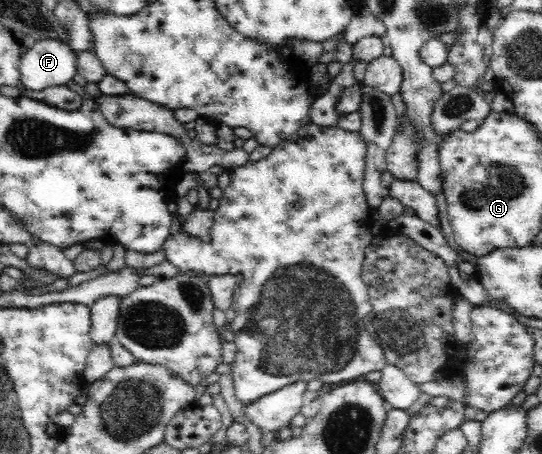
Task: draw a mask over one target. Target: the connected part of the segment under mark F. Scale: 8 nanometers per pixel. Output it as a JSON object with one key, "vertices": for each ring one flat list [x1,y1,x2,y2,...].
{"vertices":[[60,40,36,42,21,55,21,84,31,90,71,85,76,73,75,59,72,48]]}

